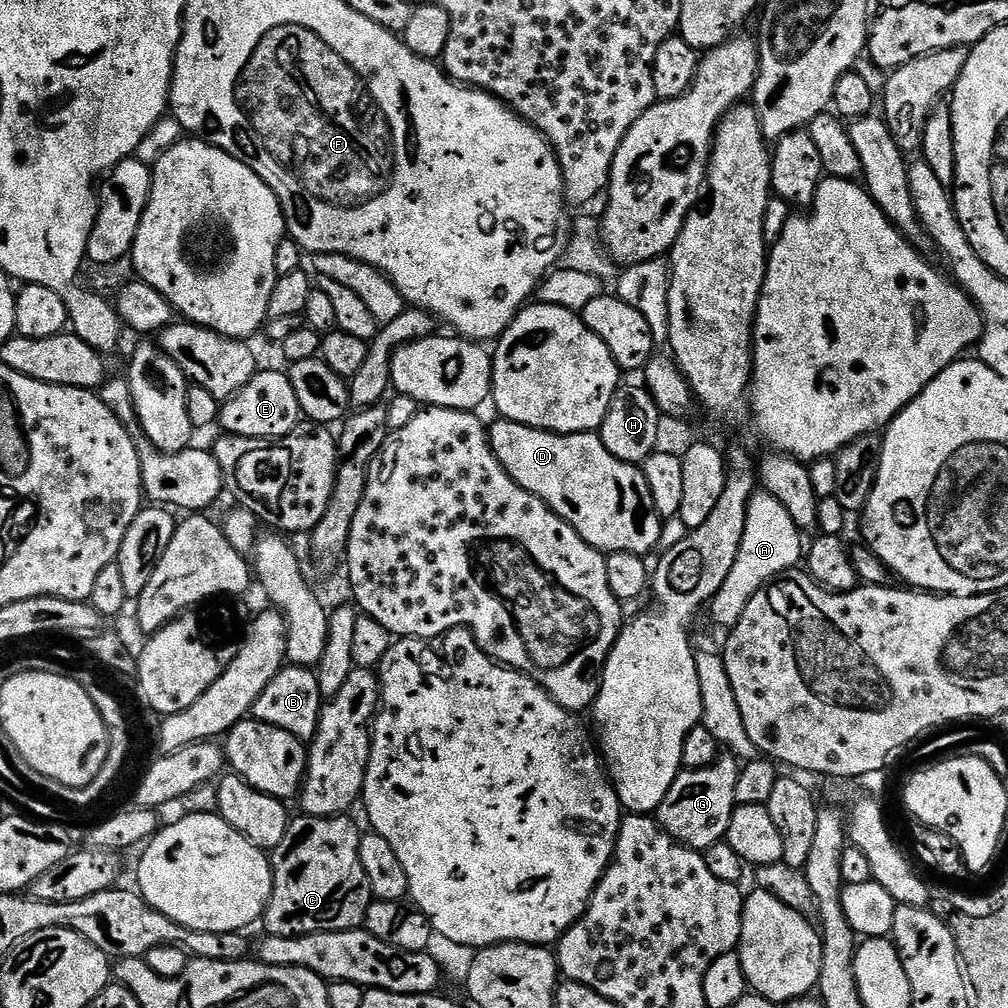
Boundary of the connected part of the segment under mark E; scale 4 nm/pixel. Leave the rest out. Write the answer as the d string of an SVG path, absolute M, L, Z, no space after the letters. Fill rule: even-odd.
M260 370L257 371L254 378L250 378L250 382L246 382L246 386L242 386L242 390L238 390L238 394L234 394L229 400L221 403L218 424L221 429L224 427L223 431L230 436L241 436L243 440L270 440L275 442L294 431L301 422L302 413L298 394L294 394L294 386L290 382L287 371L264 372L264 370Z

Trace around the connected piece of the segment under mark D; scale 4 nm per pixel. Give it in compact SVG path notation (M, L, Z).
M503 418L497 421L496 425L491 425L488 441L506 474L510 474L515 484L534 494L553 512L558 513L588 545L605 554L629 552L642 557L660 548L660 535L665 521L660 519L654 498L650 498L650 486L646 486L643 471L637 465L614 458L596 432L575 432L563 436L561 432L544 432L541 428L522 426Z

